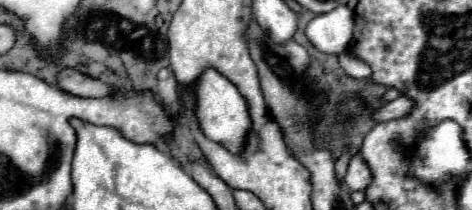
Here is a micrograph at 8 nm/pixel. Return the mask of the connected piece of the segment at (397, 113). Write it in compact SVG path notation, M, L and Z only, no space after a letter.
M402 95L402 97L398 97L398 99L386 103L386 105L380 107L378 111L374 111L372 115L374 115L374 119L378 119L378 121L404 119L404 117L408 117L408 115L412 113L414 107L416 107L416 101L410 99L410 97L406 97L406 95Z

